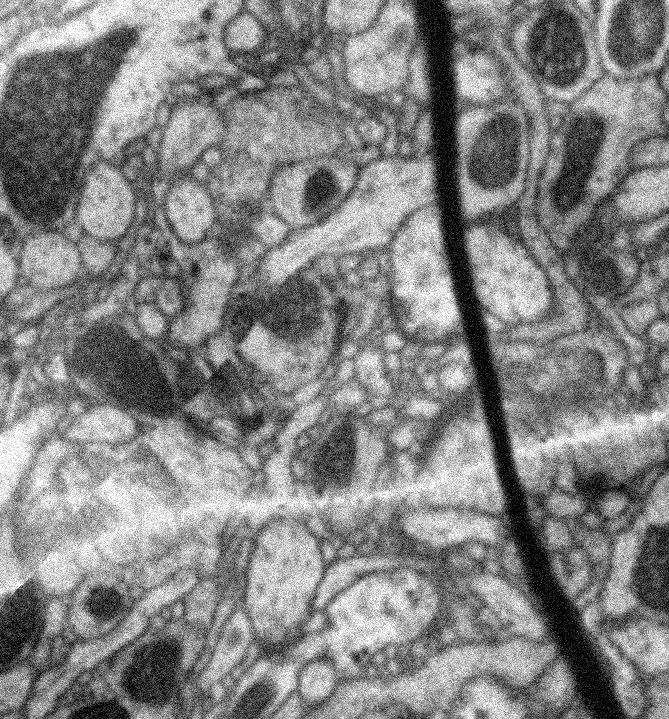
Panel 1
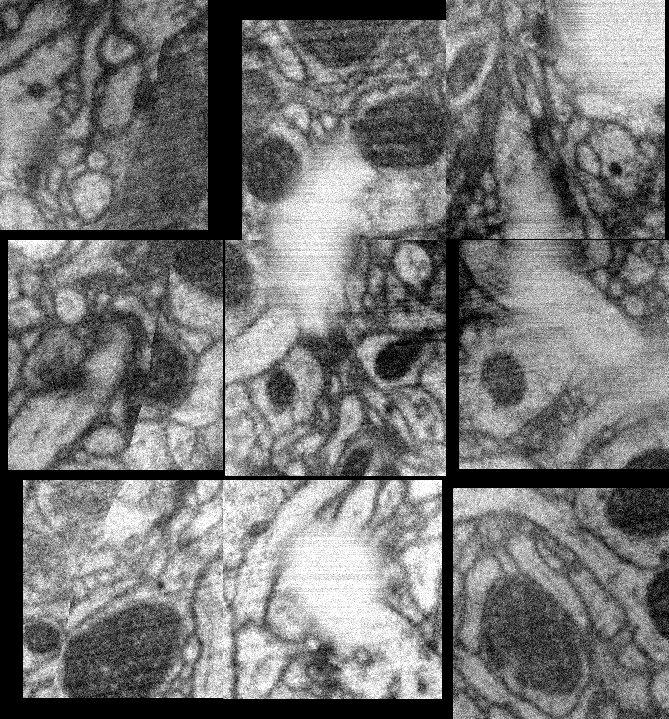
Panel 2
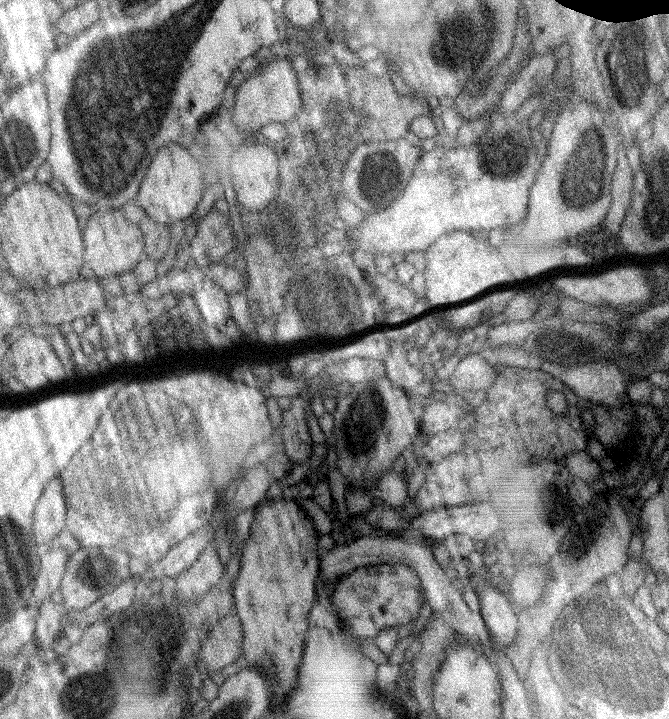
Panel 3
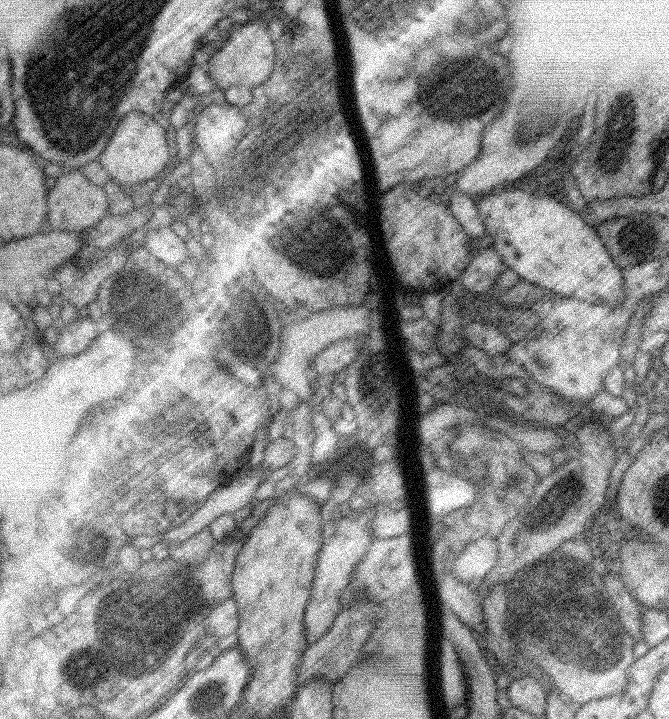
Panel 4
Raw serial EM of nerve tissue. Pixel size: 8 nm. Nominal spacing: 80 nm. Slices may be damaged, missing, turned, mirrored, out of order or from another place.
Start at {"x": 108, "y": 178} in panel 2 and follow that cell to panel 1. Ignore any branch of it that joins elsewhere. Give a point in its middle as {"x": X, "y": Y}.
{"x": 189, "y": 210}

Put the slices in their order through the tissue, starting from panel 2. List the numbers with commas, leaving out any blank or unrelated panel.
2, 4, 3, 1

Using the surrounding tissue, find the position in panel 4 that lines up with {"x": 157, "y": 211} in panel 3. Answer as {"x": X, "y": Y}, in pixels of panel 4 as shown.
{"x": 121, "y": 173}

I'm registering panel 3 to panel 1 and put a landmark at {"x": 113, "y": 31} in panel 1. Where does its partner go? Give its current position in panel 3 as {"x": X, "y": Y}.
{"x": 183, "y": 10}

